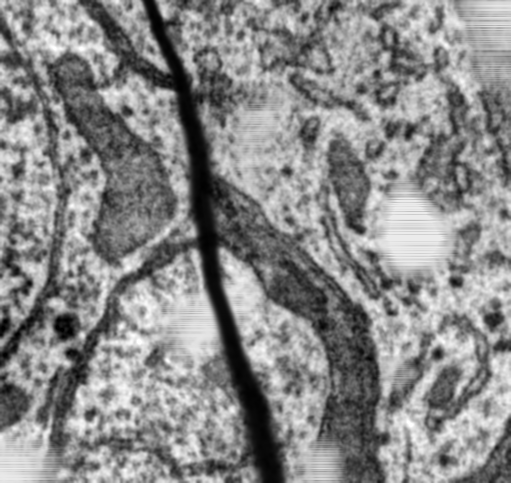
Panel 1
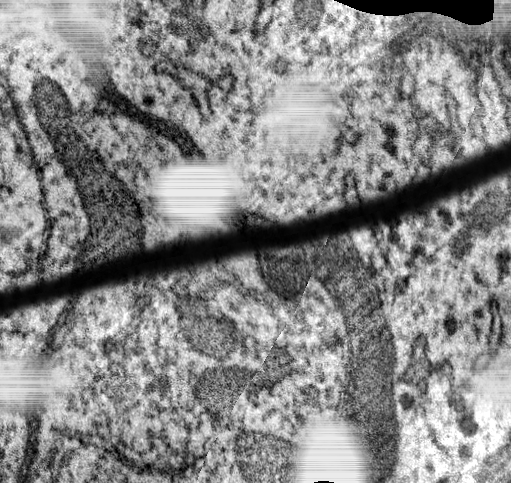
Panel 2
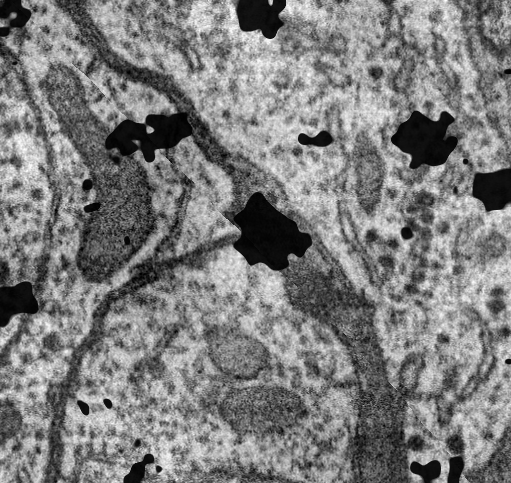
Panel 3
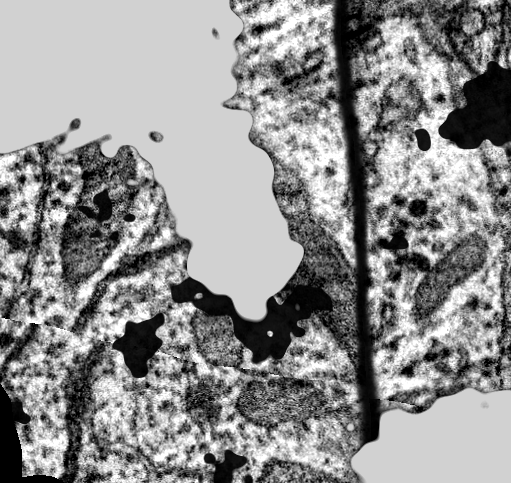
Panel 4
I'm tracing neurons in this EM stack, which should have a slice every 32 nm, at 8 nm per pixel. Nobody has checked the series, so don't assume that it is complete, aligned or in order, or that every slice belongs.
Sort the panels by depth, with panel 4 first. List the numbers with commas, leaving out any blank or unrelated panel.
4, 2, 3, 1

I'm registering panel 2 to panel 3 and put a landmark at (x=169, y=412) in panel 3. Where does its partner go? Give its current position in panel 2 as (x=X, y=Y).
(x=144, y=391)

